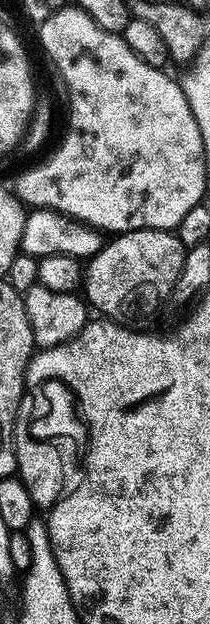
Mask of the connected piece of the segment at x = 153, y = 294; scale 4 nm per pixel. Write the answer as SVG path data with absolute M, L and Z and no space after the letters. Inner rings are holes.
M142 228L136 232L125 232L108 239L96 256L90 257L85 268L85 300L96 313L124 326L138 325L138 320L147 320L163 304L166 296L175 290L175 283L183 269L183 243L174 231L161 228Z

